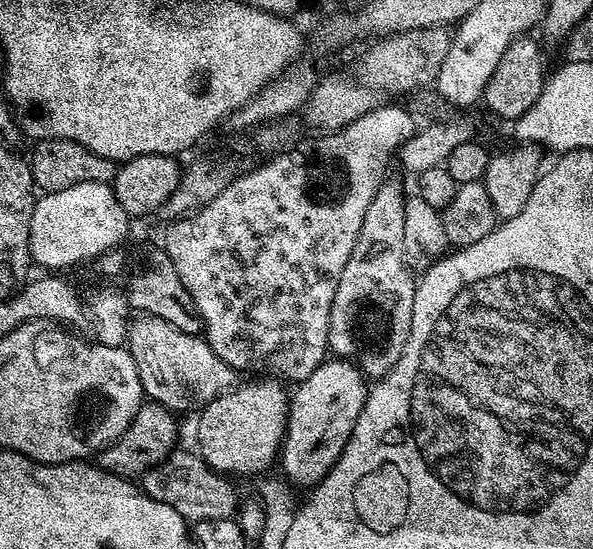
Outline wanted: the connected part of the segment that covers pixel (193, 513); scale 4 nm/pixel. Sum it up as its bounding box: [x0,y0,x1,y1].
[142,449,236,524]

